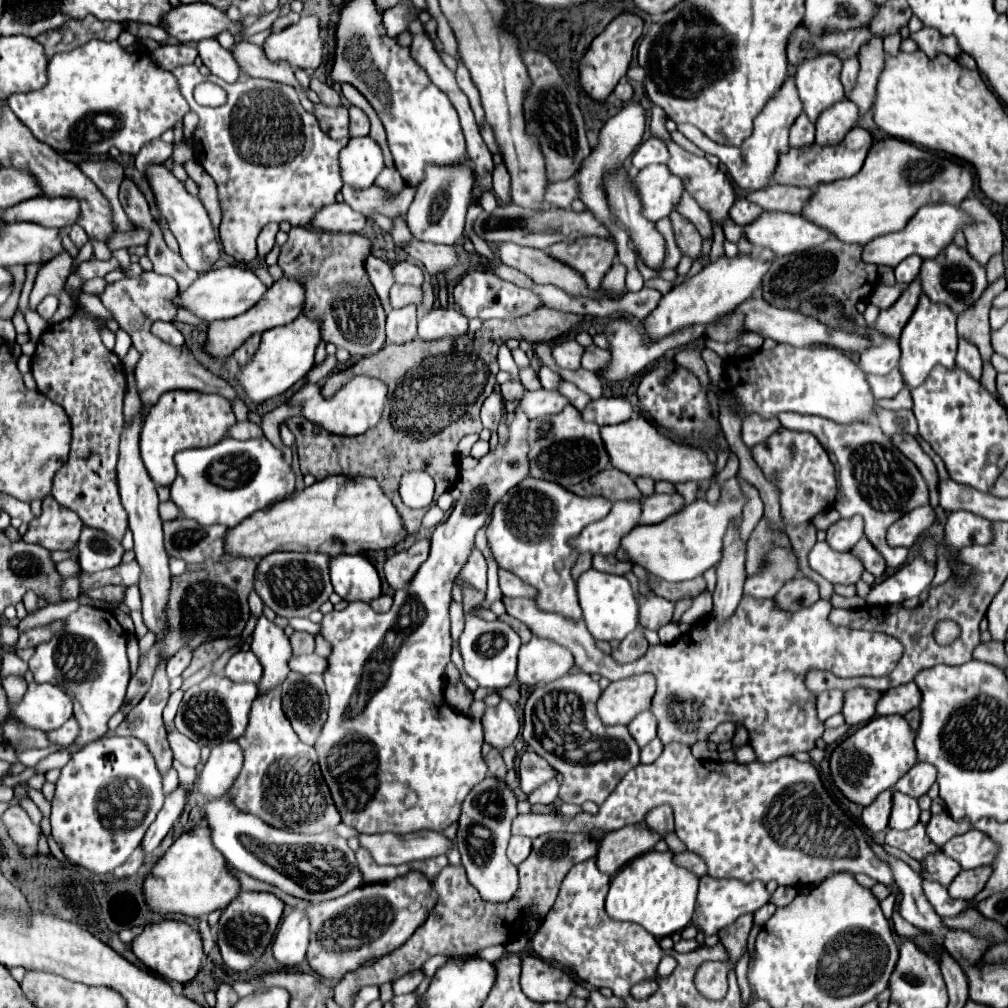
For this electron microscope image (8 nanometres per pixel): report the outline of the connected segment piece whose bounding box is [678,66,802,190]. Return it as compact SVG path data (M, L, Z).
M790 66L788 80L782 84L780 92L776 92L776 96L772 96L772 100L768 100L768 104L764 106L764 112L760 112L760 116L756 116L752 136L748 140L744 140L744 144L738 146L738 148L716 144L716 142L708 140L708 136L704 136L698 128L690 126L690 124L678 124L678 130L688 140L692 140L698 148L702 148L704 152L718 156L720 162L728 168L728 174L738 188L742 188L742 190L762 190L764 186L770 184L770 176L774 174L776 164L778 164L778 154L788 152L788 130L790 130L792 122L798 118L798 114L802 112L800 96L796 96L794 74L796 74L796 68Z

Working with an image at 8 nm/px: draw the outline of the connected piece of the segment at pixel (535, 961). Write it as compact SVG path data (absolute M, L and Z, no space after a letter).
M528 954L522 958L520 984L530 1000L544 1002L544 998L568 998L574 978L564 968Z

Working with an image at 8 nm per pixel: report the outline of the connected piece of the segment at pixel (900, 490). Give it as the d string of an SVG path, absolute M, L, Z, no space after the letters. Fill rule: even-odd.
M780 412L780 424L790 430L810 432L826 448L832 464L836 466L838 476L838 496L834 508L842 518L852 518L854 514L864 516L864 534L872 544L882 552L890 568L900 568L910 550L904 546L888 546L886 530L894 524L904 512L914 510L916 506L928 504L928 486L920 476L920 470L892 444L892 440L876 424L850 424L840 426L828 418L820 416L800 416L796 412Z

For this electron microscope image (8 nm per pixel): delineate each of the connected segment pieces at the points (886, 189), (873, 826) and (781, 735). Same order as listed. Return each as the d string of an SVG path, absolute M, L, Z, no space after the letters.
M882 138L868 150L862 170L844 180L818 184L808 208L800 212L806 220L828 228L834 238L850 244L868 244L870 240L898 232L924 204L960 204L972 190L972 174L958 162L908 144L896 138Z
M888 788L888 792L882 792L880 796L876 796L876 800L872 804L868 804L868 808L864 808L862 824L872 832L882 832L888 826L890 810L892 810L892 788Z
M742 596L742 600L740 600L736 612L734 612L728 620L724 620L724 624L716 624L716 620L712 620L712 616L706 616L706 618L698 620L698 624L694 624L694 628L690 628L684 636L676 638L674 644L656 644L656 646L650 646L648 652L646 652L642 658L638 658L636 662L616 664L616 660L612 660L610 654L604 654L602 650L596 648L596 640L594 640L594 638L590 636L590 632L586 630L584 620L574 622L574 620L562 618L560 614L542 612L542 610L536 608L536 604L534 604L532 598L504 598L504 604L506 604L506 612L508 612L510 616L518 618L520 622L524 622L524 624L532 630L532 634L544 636L544 638L548 638L548 640L556 640L556 644L564 644L564 648L568 648L568 650L572 652L576 666L578 666L582 672L586 672L586 674L598 672L600 676L608 678L610 682L612 682L612 680L620 680L620 678L628 678L628 676L634 676L634 674L644 674L644 672L654 674L654 676L656 676L656 692L654 692L654 698L652 698L652 714L654 714L656 720L658 720L658 738L660 738L662 744L680 742L680 744L692 746L692 744L698 742L698 740L708 740L708 736L710 736L722 722L734 722L734 724L742 724L742 726L748 730L748 734L750 734L750 746L752 746L754 752L756 752L756 756L758 756L760 762L772 762L772 760L776 760L776 758L780 758L780 756L792 756L792 754L796 754L796 752L810 752L810 750L816 746L816 740L822 736L822 732L824 732L824 722L822 722L822 720L816 720L816 696L814 696L814 692L810 692L810 690L806 688L806 684L804 684L804 676L806 676L810 670L830 670L830 672L834 672L834 674L838 674L838 676L842 676L842 678L852 678L852 676L888 676L888 674L896 668L896 664L898 664L898 660L900 660L902 652L904 652L902 644L900 644L894 636L884 636L882 632L866 632L866 630L854 630L854 628L842 628L842 626L830 624L830 622L828 622L828 614L830 614L830 610L832 610L832 604L826 602L826 600L818 600L816 604L812 604L812 606L808 606L808 608L802 608L802 610L798 610L798 612L792 614L792 612L784 612L782 608L776 608L776 602L774 602L774 600L752 600L750 596Z

